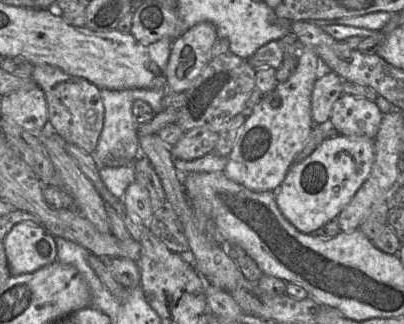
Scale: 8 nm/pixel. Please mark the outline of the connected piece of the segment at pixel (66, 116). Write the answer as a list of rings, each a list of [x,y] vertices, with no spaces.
[[[36,64],[31,78],[44,91],[48,108],[48,128],[65,142],[85,152],[95,151],[104,124],[104,105],[100,89],[82,77],[69,75],[58,67]]]

